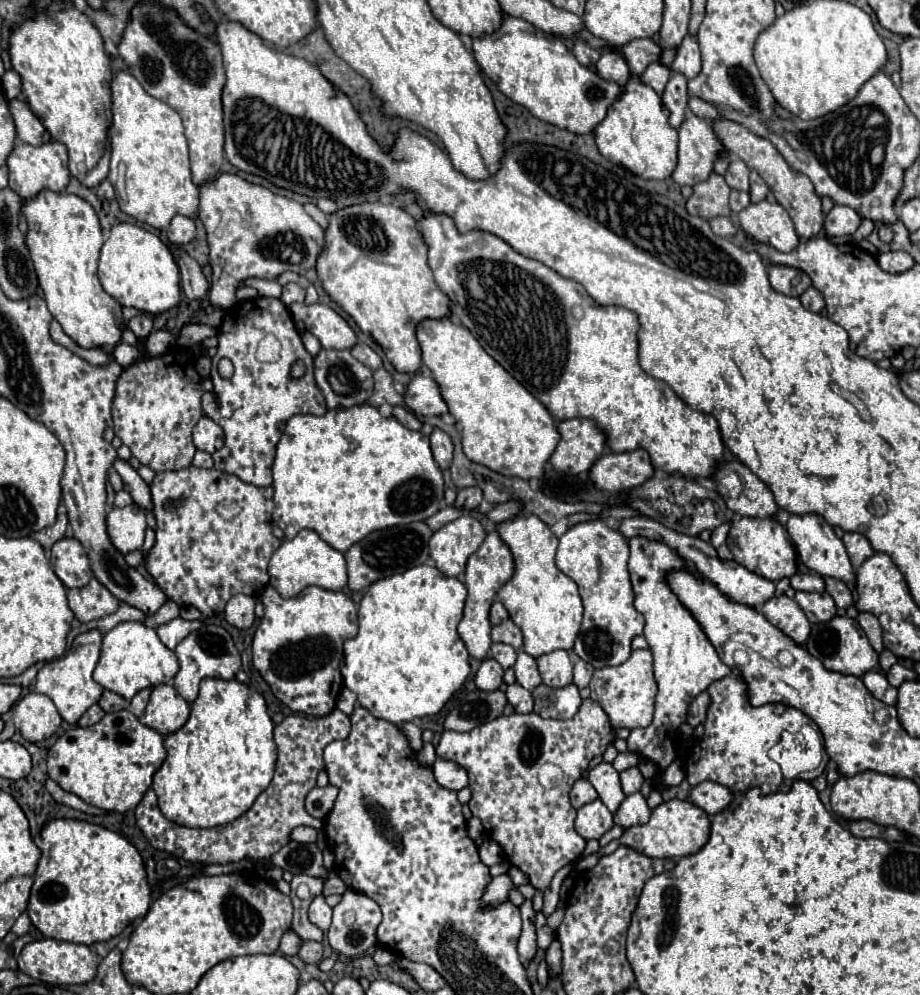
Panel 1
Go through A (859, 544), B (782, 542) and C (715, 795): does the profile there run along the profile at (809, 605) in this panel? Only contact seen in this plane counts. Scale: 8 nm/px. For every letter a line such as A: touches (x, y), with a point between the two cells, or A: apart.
A: apart
B: apart
C: apart

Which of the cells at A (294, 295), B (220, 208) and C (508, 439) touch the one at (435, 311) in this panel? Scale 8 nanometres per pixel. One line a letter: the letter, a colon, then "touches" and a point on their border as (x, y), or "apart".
A: apart
B: touches (321, 249)
C: touches (416, 334)

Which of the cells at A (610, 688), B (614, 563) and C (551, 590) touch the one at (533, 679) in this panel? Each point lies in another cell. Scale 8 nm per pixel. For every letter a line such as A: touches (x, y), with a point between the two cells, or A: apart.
A: apart
B: apart
C: touches (529, 654)

